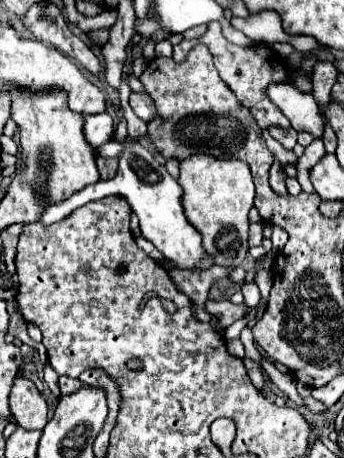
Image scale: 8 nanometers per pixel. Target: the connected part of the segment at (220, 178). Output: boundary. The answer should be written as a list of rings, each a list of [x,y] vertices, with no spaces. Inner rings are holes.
[[[195,154],[181,164],[179,184],[183,188],[183,206],[189,222],[203,236],[203,250],[215,258],[215,264],[225,268],[237,268],[249,252],[249,210],[253,208],[255,186],[245,162],[219,160]]]

